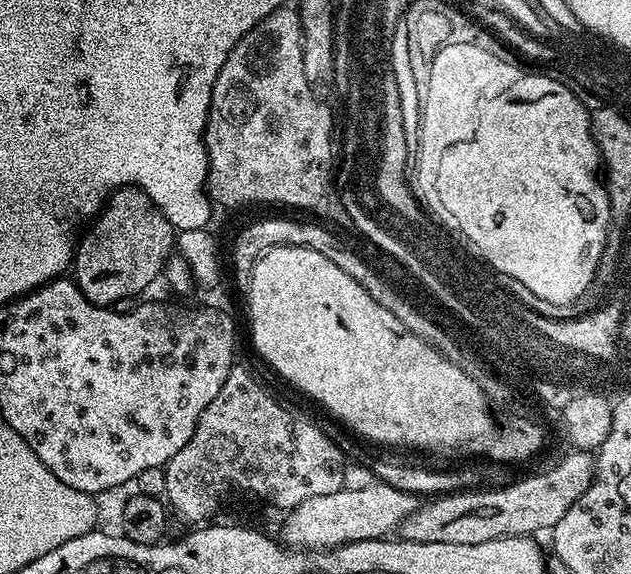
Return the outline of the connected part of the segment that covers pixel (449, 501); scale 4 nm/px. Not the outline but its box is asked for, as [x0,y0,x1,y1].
[398,450,596,545]

